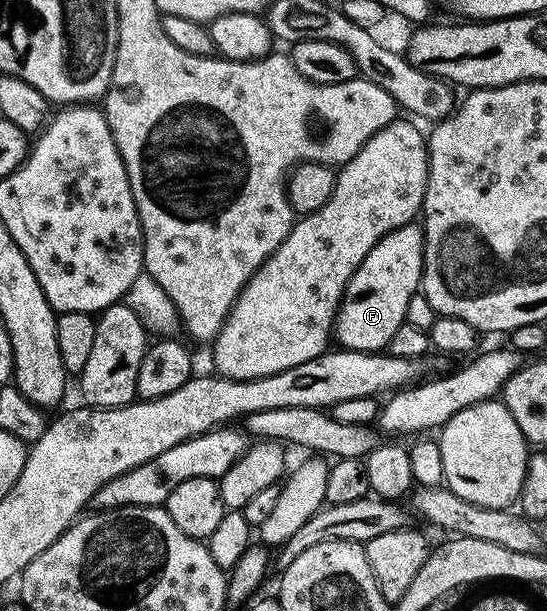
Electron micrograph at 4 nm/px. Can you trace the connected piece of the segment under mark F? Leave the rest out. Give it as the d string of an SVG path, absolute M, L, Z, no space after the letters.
M411 221L390 231L371 249L368 257L360 261L356 273L348 281L346 294L342 296L334 317L333 334L345 350L378 353L389 348L392 333L407 322L409 302L420 291L425 252L425 230Z

